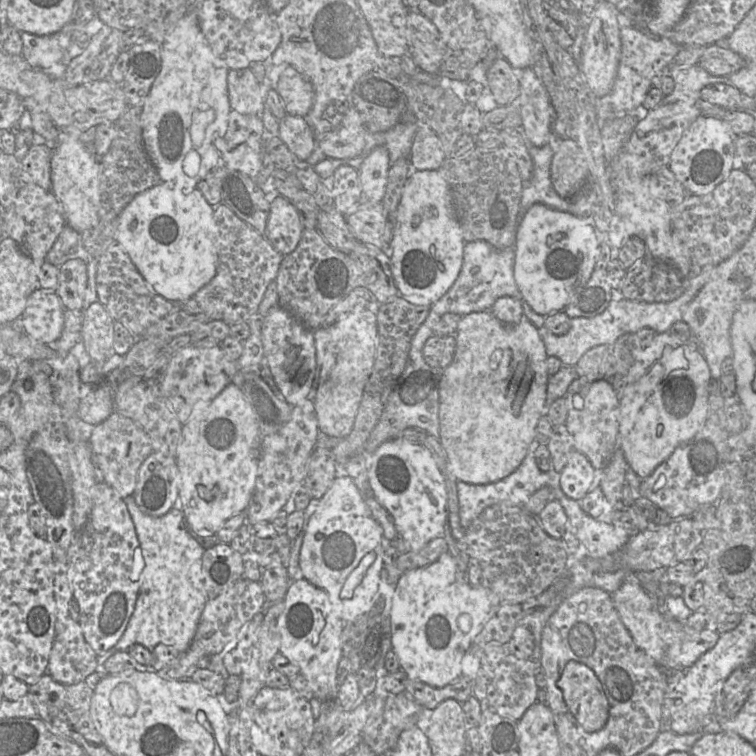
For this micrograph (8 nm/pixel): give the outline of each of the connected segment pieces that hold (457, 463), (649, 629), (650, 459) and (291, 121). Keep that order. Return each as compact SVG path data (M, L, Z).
M490 311L462 316L456 330L452 363L442 373L440 387L440 436L448 457L448 471L470 484L499 481L514 472L535 439L538 420L544 415L547 384L546 352L536 328L524 315L515 325L505 325Z
M629 574L620 588L610 595L621 621L631 634L635 644L665 671L678 671L690 667L705 652L713 648L719 639L720 633L715 628L705 628L702 631L696 631L687 626L686 622L670 617L666 613L665 602L663 603L663 607L658 606L658 602L654 603L634 574Z
M664 332L654 335L626 376L613 385L619 398L619 448L641 479L649 477L678 446L703 428L708 418L711 382L702 351Z
M287 114L279 121L279 137L302 161L310 157L317 145L313 127L306 117Z

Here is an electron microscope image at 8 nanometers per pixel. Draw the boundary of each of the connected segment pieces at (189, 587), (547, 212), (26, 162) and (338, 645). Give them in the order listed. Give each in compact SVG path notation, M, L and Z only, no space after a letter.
M133 495L125 497L123 501L133 521L145 566L141 573L141 584L135 608L128 625L120 640L112 649L97 655L99 668L102 668L105 661L116 651L127 651L133 644L140 644L149 650L153 650L157 644L163 643L175 647L180 653L184 653L191 645L200 616L208 600L203 586L202 557L205 549L195 540L193 533L189 531L186 525L180 496L178 495L174 508L163 516L144 514L136 504Z
M544 204L532 205L519 222L515 238L514 280L523 300L541 316L564 311L564 308L590 278L597 259L598 241L594 227L569 212Z
M47 144L32 145L21 159L21 181L51 190L52 148Z
M305 578L292 580L280 615L280 652L296 663L308 680L314 697L321 701L338 700L337 669L342 655L344 621L336 613L327 593Z

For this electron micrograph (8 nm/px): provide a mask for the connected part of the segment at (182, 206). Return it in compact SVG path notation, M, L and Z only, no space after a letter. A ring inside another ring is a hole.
M159 182L157 185L140 192L125 206L121 212L116 226L115 241L119 243L125 252L128 254L130 260L135 265L137 271L141 274L143 279L149 286L160 296L164 297L172 303L183 303L191 298L199 289L211 281L216 274L217 257L218 257L218 241L219 228L214 217L214 207L211 206L198 187L192 191L178 191L174 188L173 182Z

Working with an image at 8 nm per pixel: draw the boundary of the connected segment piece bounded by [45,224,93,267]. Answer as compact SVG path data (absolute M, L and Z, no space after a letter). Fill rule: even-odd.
M65 224L55 243L47 253L45 261L60 267L68 260L78 258L82 259L86 264L93 259L85 249L81 234Z

